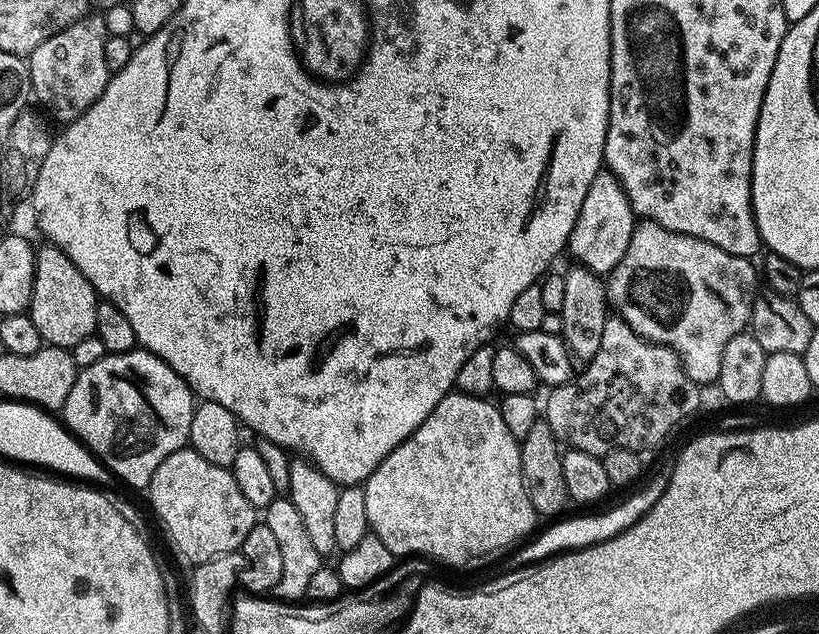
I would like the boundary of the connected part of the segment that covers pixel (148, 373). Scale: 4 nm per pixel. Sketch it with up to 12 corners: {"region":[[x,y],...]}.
{"region":[[152,352],[79,369],[68,431],[144,490],[194,393]]}

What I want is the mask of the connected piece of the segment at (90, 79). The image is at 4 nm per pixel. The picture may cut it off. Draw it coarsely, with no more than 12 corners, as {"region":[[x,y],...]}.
{"region":[[104,17],[53,31],[26,60],[63,122],[108,84]]}

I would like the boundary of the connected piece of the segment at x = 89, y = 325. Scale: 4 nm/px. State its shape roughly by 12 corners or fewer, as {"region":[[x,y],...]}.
{"region":[[56,248],[36,252],[30,315],[45,345],[96,330],[98,297]]}

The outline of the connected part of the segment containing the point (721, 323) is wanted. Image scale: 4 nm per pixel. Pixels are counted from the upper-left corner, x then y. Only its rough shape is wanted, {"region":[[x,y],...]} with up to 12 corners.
{"region":[[641,219],[603,281],[697,386],[750,324],[742,256]]}

